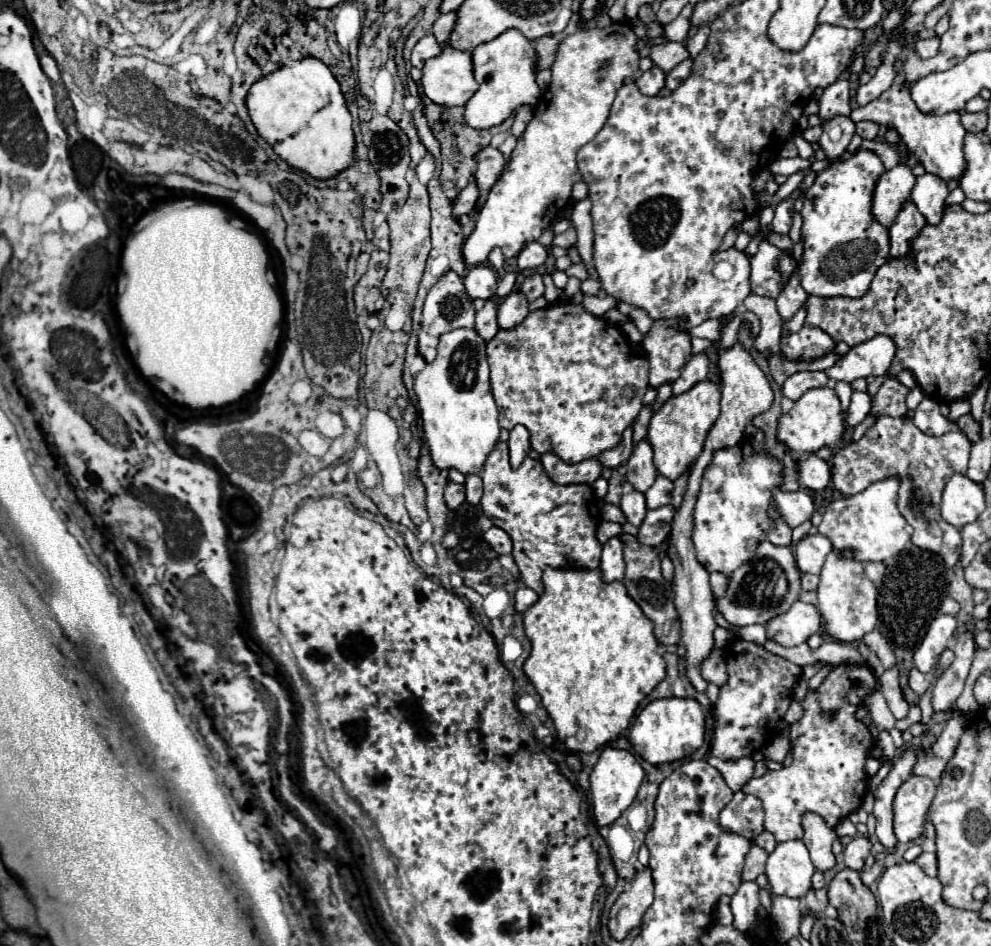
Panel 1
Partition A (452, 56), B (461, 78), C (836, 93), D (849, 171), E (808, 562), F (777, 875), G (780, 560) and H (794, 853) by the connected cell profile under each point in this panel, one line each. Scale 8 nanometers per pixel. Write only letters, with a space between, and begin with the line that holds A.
A B
C
D
E
F H
G

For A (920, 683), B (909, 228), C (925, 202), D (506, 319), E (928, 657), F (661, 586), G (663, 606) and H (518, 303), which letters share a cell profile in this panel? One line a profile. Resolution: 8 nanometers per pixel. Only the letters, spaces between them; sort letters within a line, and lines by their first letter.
A
B
C
D H
E
F G

